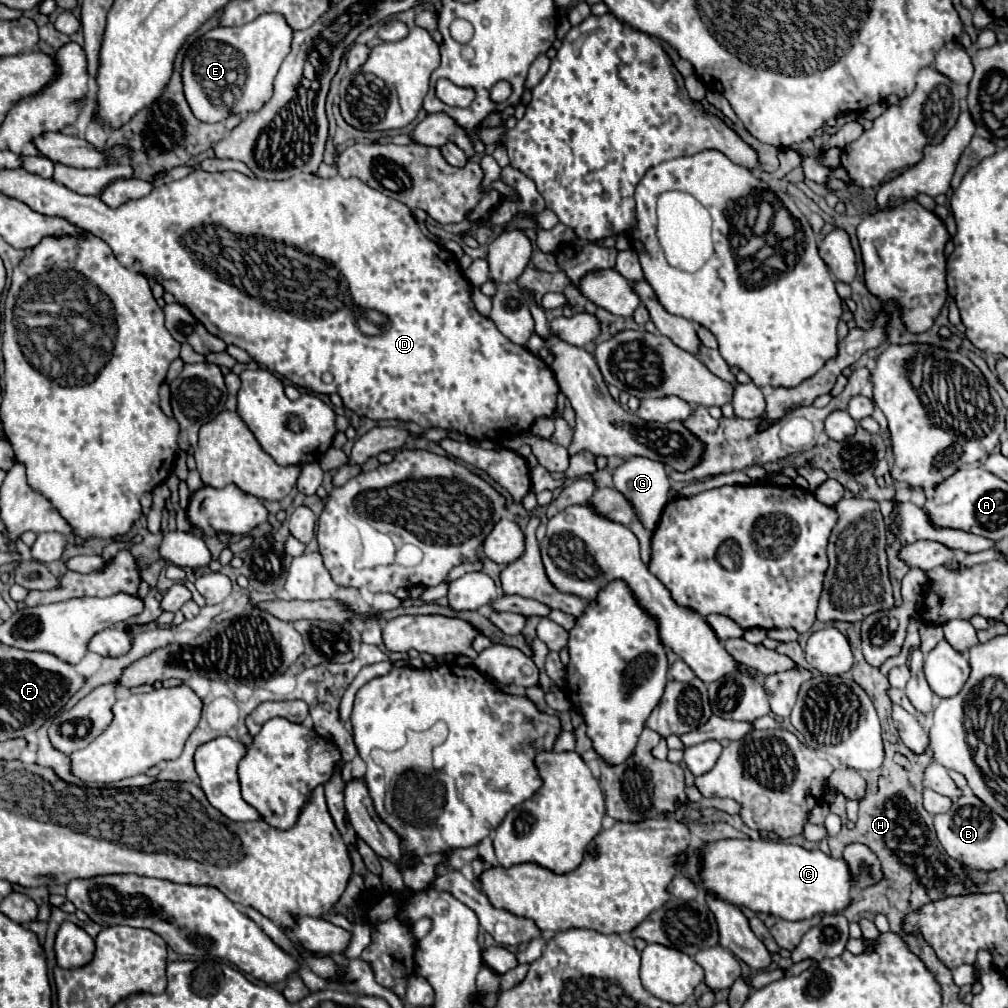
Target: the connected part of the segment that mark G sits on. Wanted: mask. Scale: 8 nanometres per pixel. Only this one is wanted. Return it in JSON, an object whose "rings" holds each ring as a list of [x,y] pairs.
{"rings":[[[629,458],[621,466],[615,468],[613,482],[615,482],[615,488],[633,504],[637,518],[649,530],[653,530],[655,524],[661,518],[661,512],[663,512],[663,508],[669,500],[669,490],[671,490],[669,478],[665,474],[665,466],[661,462],[655,462],[655,460],[649,460],[649,458]]]}

